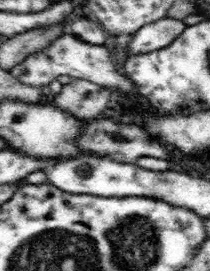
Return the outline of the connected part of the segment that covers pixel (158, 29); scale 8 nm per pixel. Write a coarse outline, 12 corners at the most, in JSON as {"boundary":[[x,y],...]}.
{"boundary":[[165,17],[134,32],[122,59],[165,48],[185,22]]}

